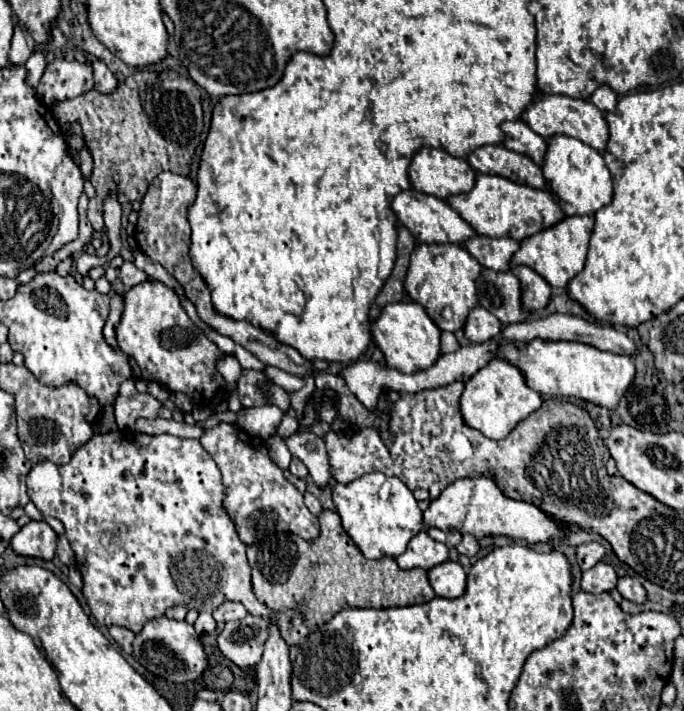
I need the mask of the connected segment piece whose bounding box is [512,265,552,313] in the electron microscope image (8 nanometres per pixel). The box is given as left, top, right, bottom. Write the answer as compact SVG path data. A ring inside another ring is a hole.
M516 265L512 273L520 279L522 285L522 305L528 311L540 311L548 305L552 297L552 287L546 283L544 277L540 277L534 269L526 265Z

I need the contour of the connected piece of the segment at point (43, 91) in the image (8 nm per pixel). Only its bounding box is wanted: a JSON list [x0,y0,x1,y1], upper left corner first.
[36,59,94,105]

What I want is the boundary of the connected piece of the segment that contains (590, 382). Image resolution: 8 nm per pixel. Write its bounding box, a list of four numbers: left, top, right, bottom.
[498,339,636,409]

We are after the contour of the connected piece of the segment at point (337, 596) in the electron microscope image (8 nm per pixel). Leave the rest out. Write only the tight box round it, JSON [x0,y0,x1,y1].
[248,509,436,627]

